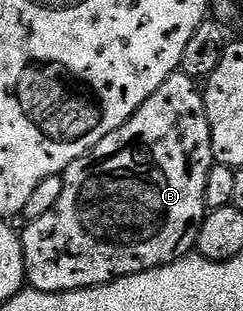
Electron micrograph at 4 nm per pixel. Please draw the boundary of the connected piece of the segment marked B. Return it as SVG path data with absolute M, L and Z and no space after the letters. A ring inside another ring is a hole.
M181 73L170 75L168 81L164 81L164 85L160 85L160 89L156 89L156 93L152 93L152 97L148 97L148 101L144 101L144 105L140 105L140 109L136 109L136 113L132 113L132 117L124 121L120 129L116 129L116 133L108 133L108 137L104 137L100 145L96 145L84 157L72 161L72 165L68 165L68 169L61 174L64 181L64 193L60 193L60 201L56 201L56 205L52 205L52 209L48 209L44 217L31 219L25 224L26 228L21 228L20 238L26 266L26 283L33 290L43 291L49 295L61 291L79 291L111 283L114 279L144 273L148 269L163 267L191 254L198 246L198 234L203 221L208 217L204 201L204 185L208 183L208 173L215 162L206 101L199 84Z

